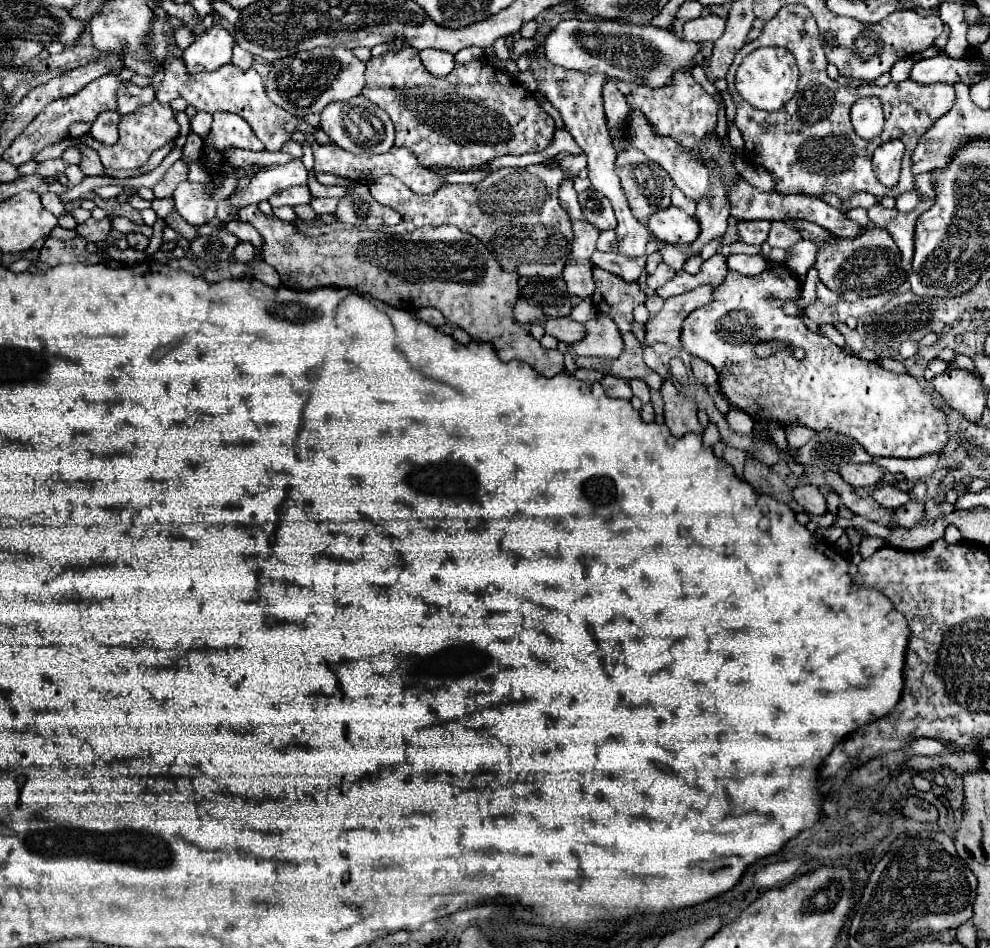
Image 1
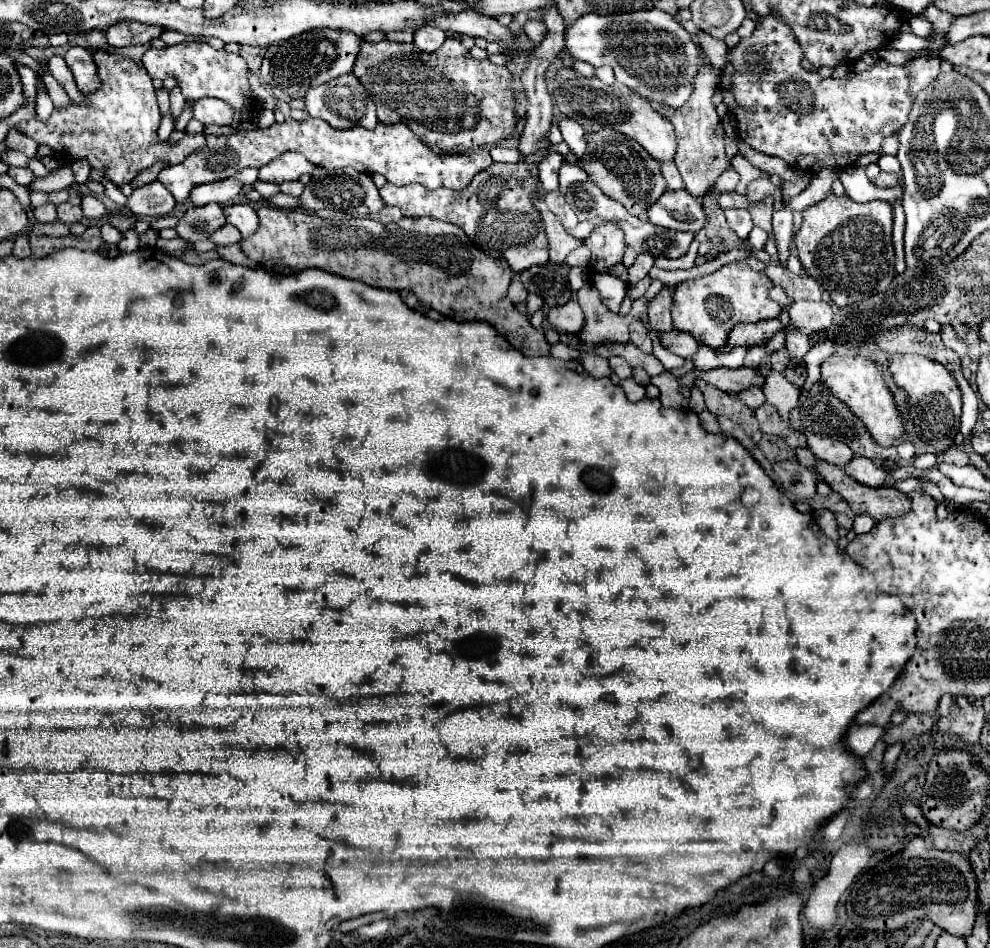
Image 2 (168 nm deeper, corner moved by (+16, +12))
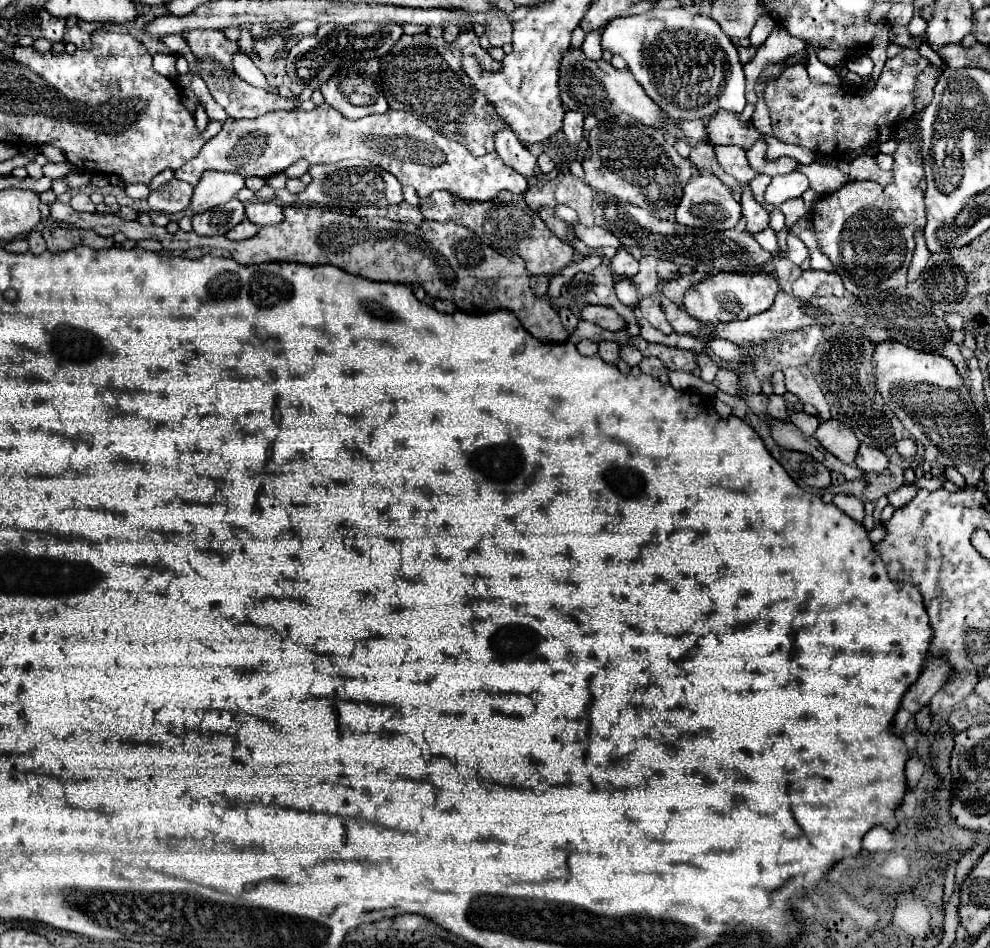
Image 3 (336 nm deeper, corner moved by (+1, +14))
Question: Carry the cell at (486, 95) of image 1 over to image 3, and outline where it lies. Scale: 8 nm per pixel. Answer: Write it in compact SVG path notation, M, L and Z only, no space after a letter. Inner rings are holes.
M471 30L461 32L451 44L447 44L443 38L431 38L429 34L403 34L391 52L387 52L387 56L381 56L383 92L391 110L411 112L413 116L419 116L419 120L423 120L427 126L463 144L473 156L485 156L493 150L493 134L507 124L493 110L493 104L471 86L471 80L461 68L463 54L475 54L483 68L491 68L493 72L501 68L499 62L479 46L479 38ZM447 130L459 134L447 134Z

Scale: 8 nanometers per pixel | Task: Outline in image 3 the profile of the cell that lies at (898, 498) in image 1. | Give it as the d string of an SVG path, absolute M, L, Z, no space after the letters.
M861 444L859 446L859 452L857 452L857 458L855 458L855 464L863 470L863 472L883 472L889 464L887 456L883 452L879 452L877 448L871 448L867 444Z

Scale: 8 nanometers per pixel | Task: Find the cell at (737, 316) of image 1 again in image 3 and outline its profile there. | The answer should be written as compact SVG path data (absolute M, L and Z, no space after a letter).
M719 272L713 276L703 278L699 284L691 286L685 292L683 308L697 318L703 324L719 324L719 322L733 322L733 320L745 320L747 316L753 316L757 312L765 312L771 308L775 294L779 292L777 280L769 274L727 274Z

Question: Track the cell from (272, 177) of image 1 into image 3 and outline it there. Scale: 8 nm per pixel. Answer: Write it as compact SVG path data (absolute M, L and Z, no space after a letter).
M205 172L195 186L189 208L193 214L201 214L231 200L241 188L245 188L243 176L235 176L231 172Z

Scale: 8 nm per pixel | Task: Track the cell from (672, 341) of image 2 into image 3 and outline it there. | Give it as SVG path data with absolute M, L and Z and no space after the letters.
M661 296L661 310L665 312L669 324L673 326L675 332L679 334L701 334L703 330L703 324L699 320L695 320L693 316L689 316L683 308L679 308L675 302L671 302L669 298Z

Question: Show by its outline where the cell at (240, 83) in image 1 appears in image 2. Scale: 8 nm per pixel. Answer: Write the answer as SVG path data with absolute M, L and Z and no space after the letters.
M182 42L176 46L166 46L164 50L152 48L146 50L142 56L142 66L150 74L152 80L160 78L176 78L178 86L182 88L182 94L186 100L200 100L200 98L220 98L228 102L238 114L252 112L252 106L256 100L250 82L248 82L248 66L246 60L238 54L230 54L226 50L216 50L210 44L204 42Z

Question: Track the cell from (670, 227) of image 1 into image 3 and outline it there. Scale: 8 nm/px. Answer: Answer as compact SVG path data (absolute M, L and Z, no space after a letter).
M713 174L693 176L683 192L681 204L677 206L675 218L679 224L695 226L695 228L711 228L711 230L727 230L733 228L741 218L741 204L735 200L733 192Z

